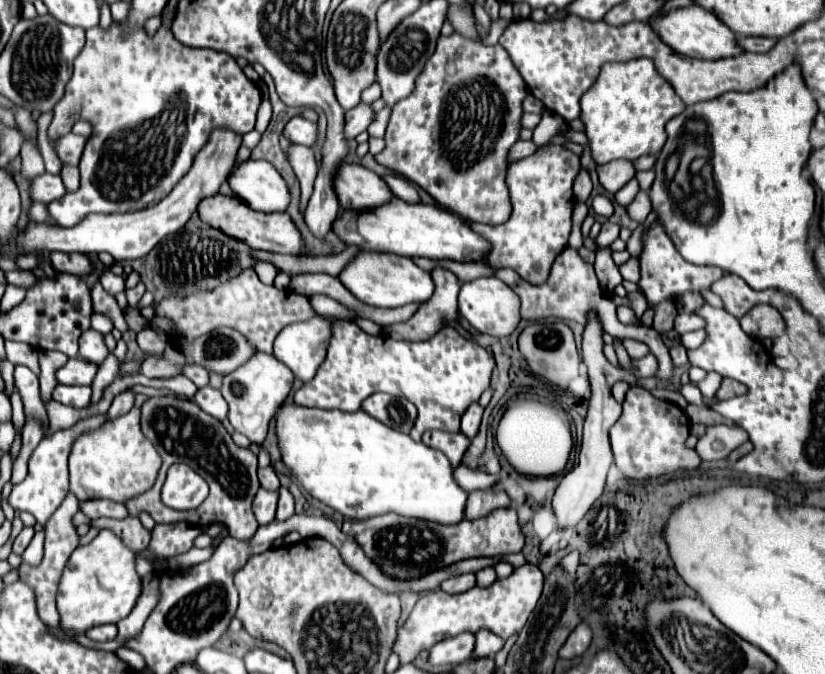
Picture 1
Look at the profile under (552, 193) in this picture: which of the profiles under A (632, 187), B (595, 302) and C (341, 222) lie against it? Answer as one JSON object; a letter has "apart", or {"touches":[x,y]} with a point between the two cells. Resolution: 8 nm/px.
{"A":"apart","B":{"touches":[526,279]},"C":{"touches":[483,237]}}

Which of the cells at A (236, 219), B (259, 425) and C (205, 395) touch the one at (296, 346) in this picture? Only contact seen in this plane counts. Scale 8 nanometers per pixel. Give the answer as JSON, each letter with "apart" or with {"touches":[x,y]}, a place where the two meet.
{"A":"apart","B":{"touches":[284,364]},"C":"apart"}

